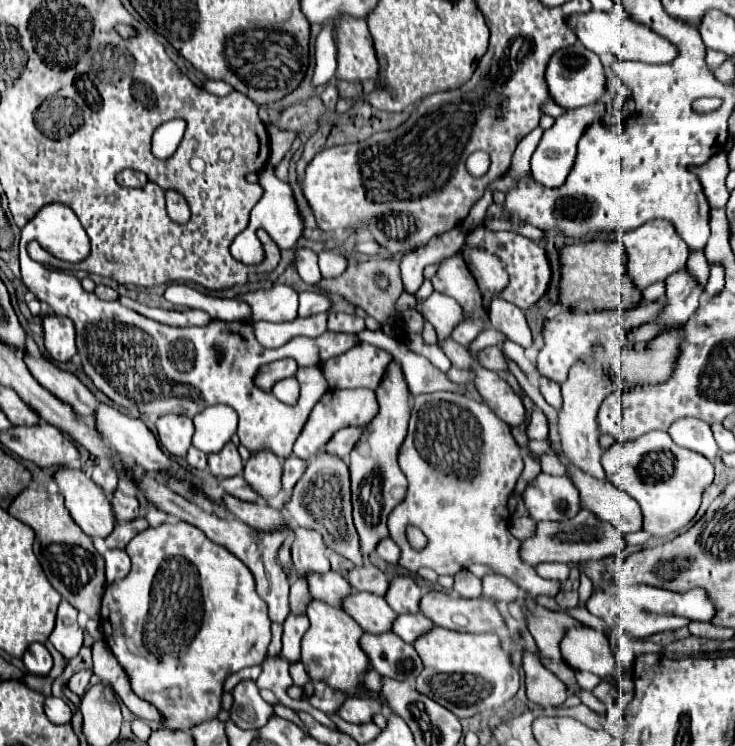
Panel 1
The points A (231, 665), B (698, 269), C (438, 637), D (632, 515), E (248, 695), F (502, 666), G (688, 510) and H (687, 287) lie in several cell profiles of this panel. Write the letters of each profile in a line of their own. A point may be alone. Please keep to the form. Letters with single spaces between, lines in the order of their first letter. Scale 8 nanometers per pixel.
A
B
C F
D
E
G
H

